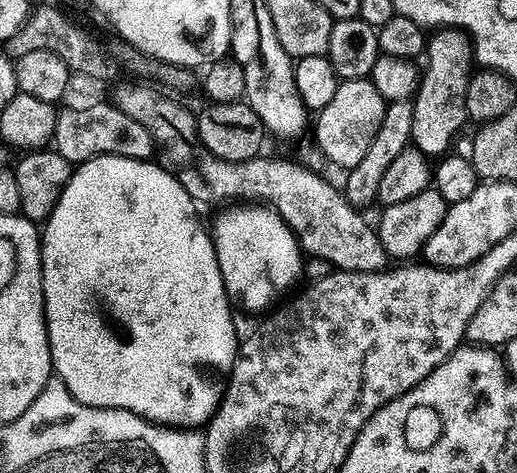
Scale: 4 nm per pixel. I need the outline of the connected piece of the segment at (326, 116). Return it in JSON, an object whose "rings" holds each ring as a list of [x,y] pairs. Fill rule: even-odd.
{"rings":[[[345,78],[334,92],[330,104],[315,115],[316,142],[320,150],[336,166],[351,168],[366,156],[366,148],[370,148],[370,140],[374,140],[374,132],[378,132],[378,124],[382,124],[384,97],[374,88],[368,78]]]}

